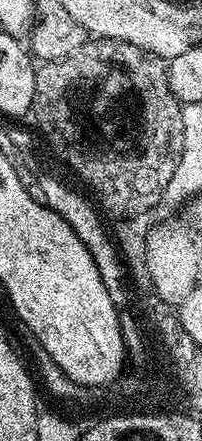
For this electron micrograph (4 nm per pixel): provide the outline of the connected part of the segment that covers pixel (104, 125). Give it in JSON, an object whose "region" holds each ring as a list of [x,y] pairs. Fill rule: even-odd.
{"region":[[[95,38],[84,42],[83,47],[76,54],[71,54],[68,58],[62,58],[55,61],[51,58],[49,61],[40,63],[35,71],[35,87],[33,88],[33,104],[31,105],[30,117],[35,126],[34,129],[47,137],[47,142],[51,145],[51,150],[84,182],[85,185],[95,194],[94,199],[104,214],[104,217],[111,225],[111,230],[124,258],[132,281],[147,290],[153,290],[155,283],[155,274],[149,273],[149,264],[151,262],[151,245],[153,244],[153,235],[157,228],[173,228],[173,224],[183,214],[176,210],[174,205],[170,205],[165,193],[169,187],[169,180],[172,179],[173,172],[176,171],[177,162],[181,159],[182,141],[184,139],[185,129],[182,127],[183,107],[179,101],[174,98],[173,92],[169,88],[167,79],[168,63],[153,52],[145,48],[137,48],[137,44],[129,44],[125,40],[113,40],[112,38]]]}

